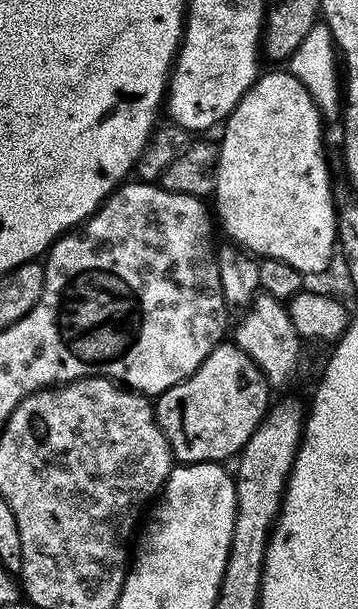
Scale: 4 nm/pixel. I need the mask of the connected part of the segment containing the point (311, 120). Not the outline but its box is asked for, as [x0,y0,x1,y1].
[214,69,338,276]

